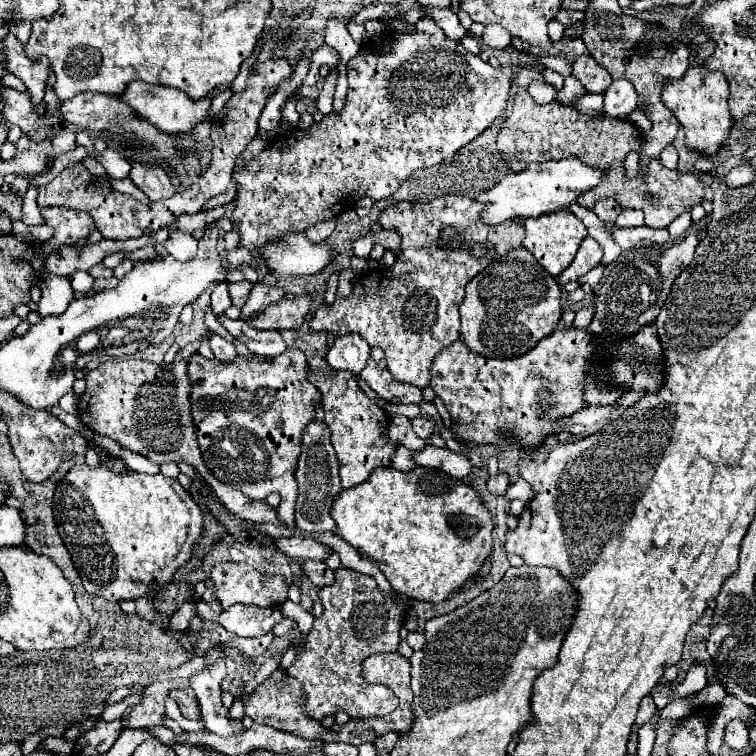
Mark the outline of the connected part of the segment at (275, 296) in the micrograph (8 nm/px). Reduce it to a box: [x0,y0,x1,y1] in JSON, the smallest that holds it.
[241,284,283,320]

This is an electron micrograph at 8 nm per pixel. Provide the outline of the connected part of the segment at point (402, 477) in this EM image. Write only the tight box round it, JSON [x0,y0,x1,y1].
[333,466,493,602]

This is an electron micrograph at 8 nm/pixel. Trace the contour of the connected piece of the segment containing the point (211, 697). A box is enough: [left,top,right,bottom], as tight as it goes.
[189,644,243,738]

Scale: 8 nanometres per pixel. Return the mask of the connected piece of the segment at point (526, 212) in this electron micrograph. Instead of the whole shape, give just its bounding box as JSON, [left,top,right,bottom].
[473,158,603,226]

